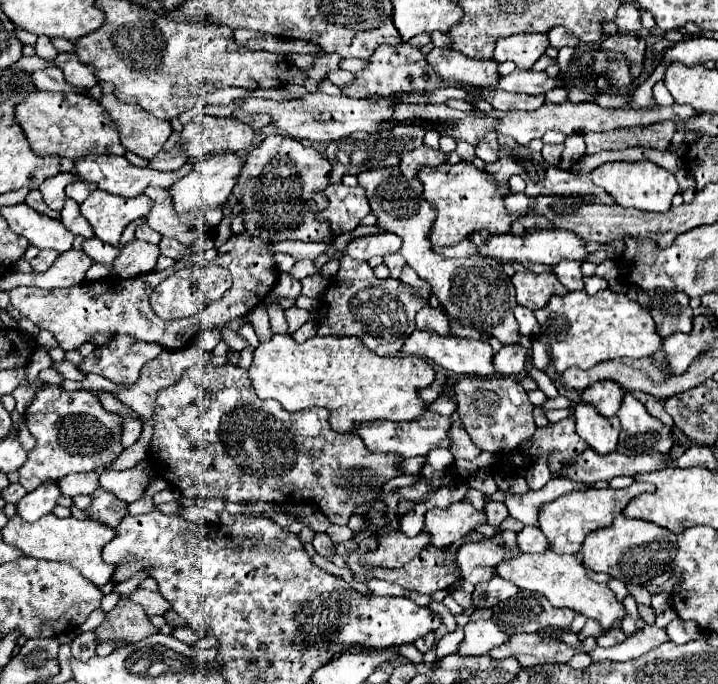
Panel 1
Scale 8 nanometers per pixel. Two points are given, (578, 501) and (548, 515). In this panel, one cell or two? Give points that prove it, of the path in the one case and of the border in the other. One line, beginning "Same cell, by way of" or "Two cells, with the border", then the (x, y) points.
Same cell, by way of (563, 501)

